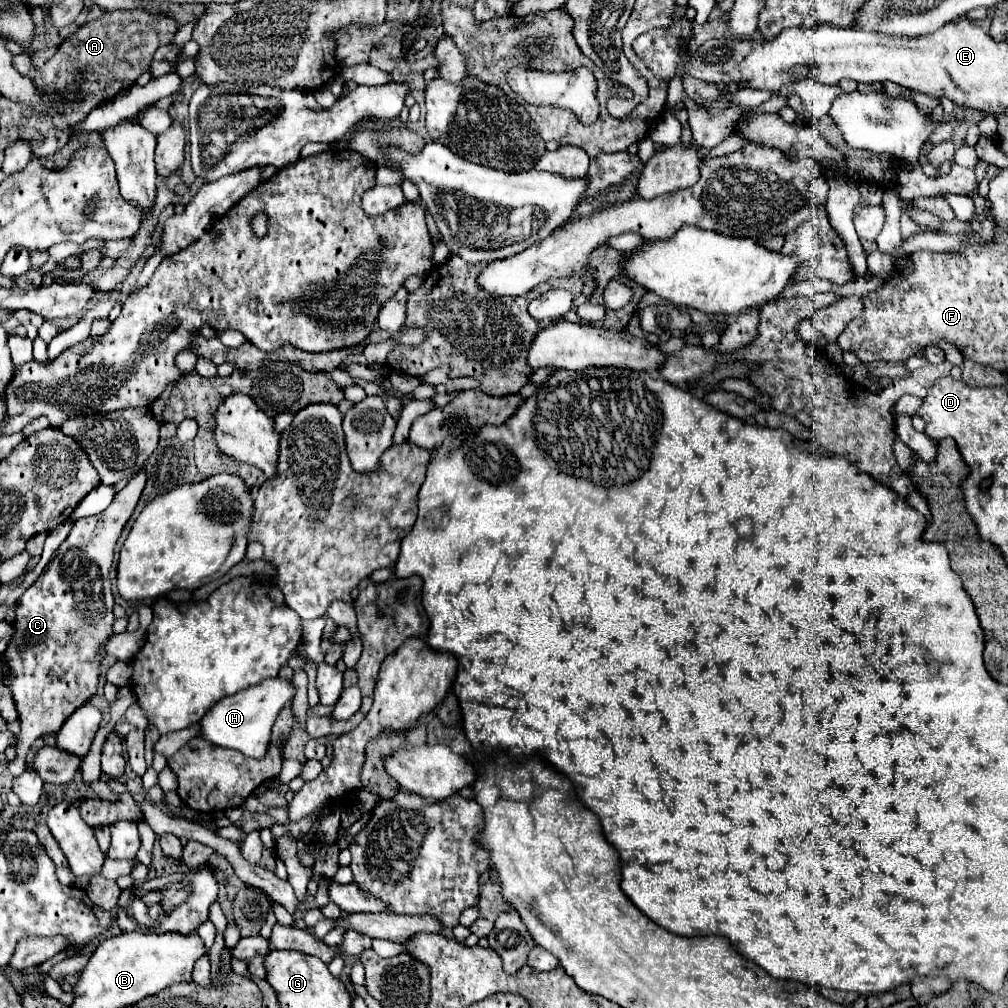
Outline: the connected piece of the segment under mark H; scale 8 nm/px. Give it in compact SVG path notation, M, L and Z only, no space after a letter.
M276 677L276 679L264 681L262 685L254 685L242 693L236 693L234 697L224 697L216 701L216 705L208 709L208 713L204 713L202 721L198 723L198 737L202 737L204 741L216 747L236 749L246 757L264 759L270 745L270 731L276 721L276 715L286 701L294 699L294 693L296 689L292 681L284 681Z

